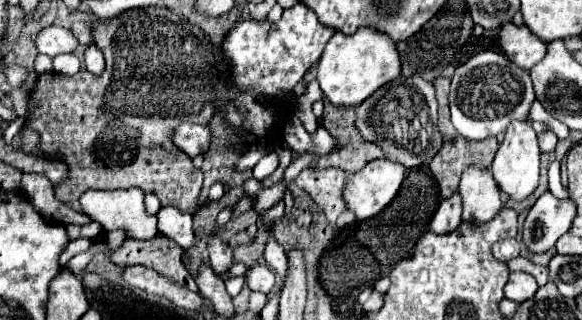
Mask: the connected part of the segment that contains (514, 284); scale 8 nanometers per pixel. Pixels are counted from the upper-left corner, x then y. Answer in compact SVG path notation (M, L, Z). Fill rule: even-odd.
M511 273L505 285L505 297L523 303L525 299L531 299L535 295L537 287L537 281L529 273Z

